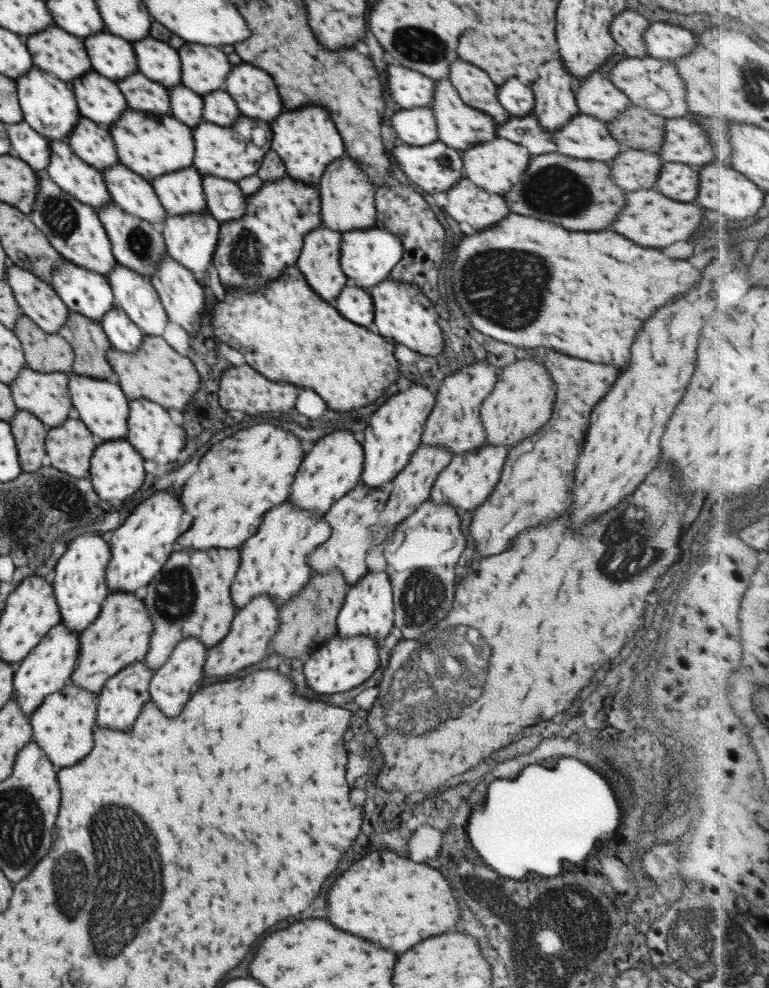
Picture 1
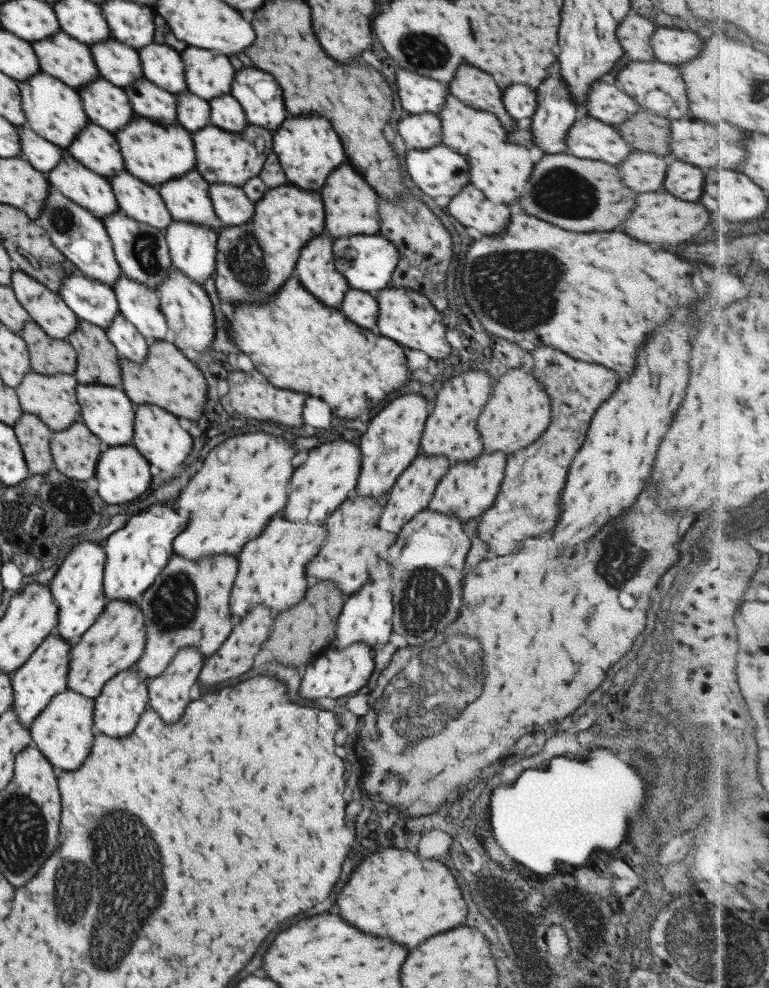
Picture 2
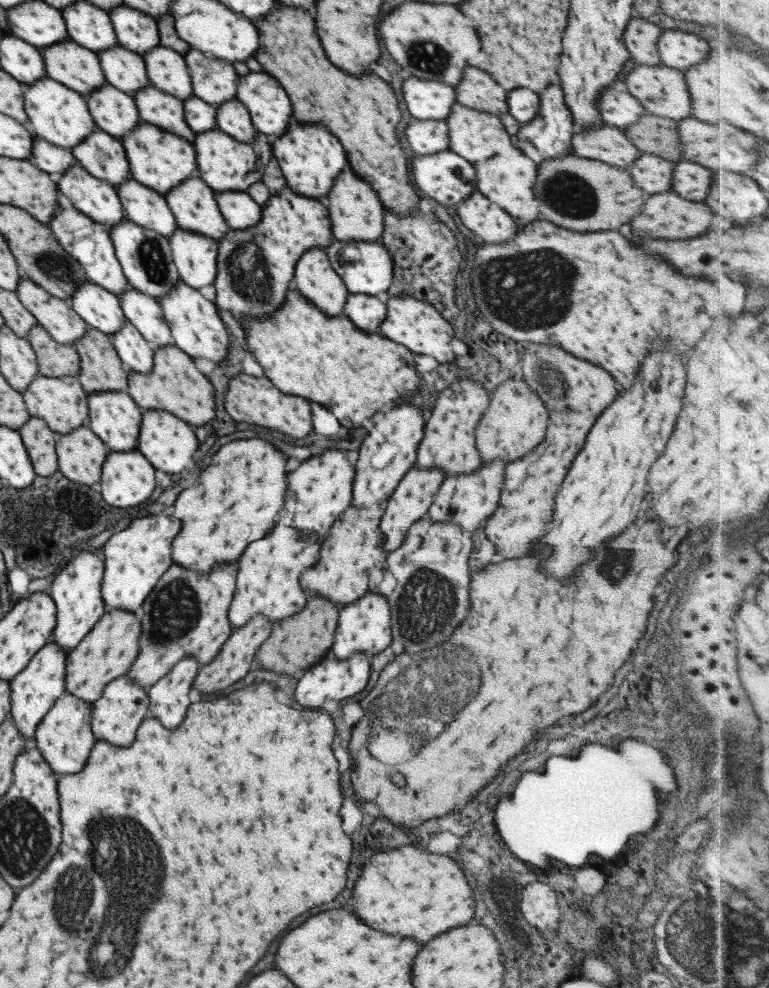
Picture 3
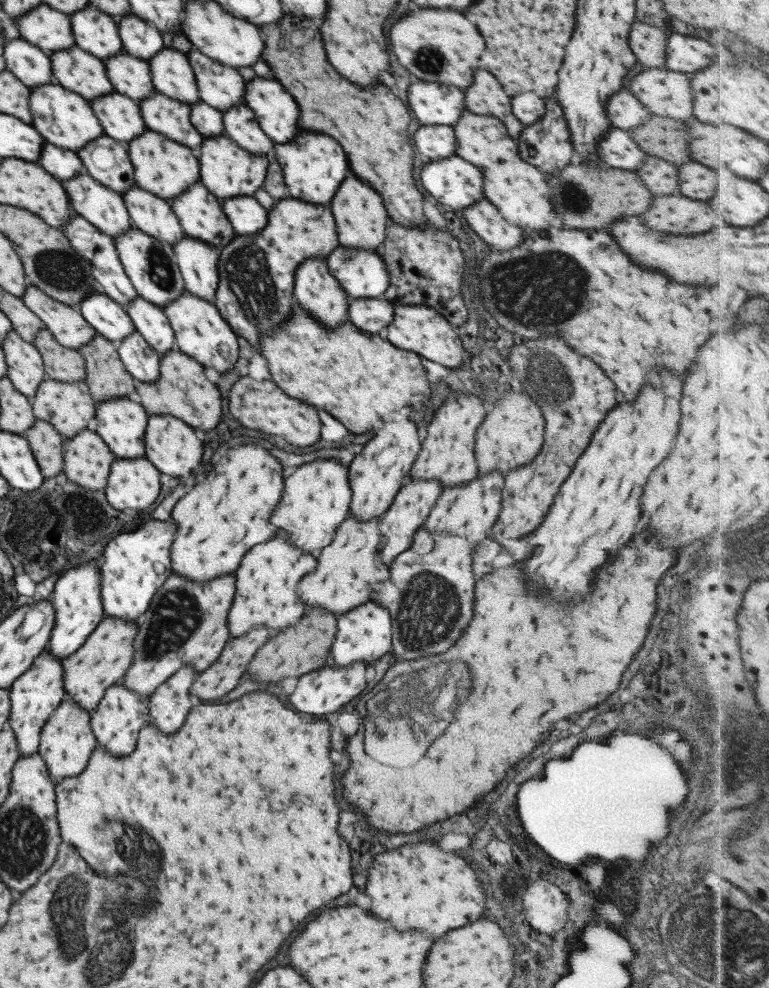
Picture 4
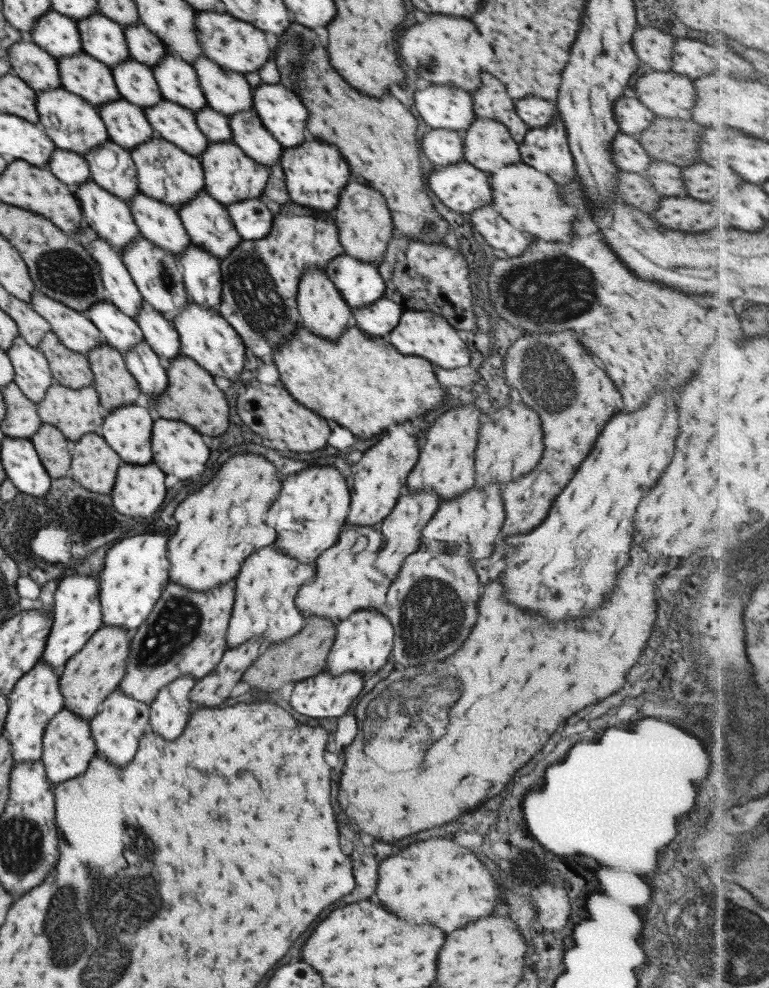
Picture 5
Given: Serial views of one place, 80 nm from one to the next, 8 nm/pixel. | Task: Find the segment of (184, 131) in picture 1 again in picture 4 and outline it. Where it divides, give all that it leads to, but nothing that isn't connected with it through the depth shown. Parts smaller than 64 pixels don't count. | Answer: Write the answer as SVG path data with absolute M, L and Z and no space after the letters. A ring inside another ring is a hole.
M145 129L139 136L124 144L132 164L134 184L159 198L171 201L192 182L199 181L196 153L158 132Z

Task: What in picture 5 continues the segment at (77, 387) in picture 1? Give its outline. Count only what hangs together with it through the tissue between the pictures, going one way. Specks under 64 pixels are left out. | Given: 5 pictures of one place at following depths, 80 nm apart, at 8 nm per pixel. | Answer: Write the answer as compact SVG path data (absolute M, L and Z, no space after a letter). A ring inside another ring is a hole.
M128 404L104 414L101 436L121 461L135 466L153 464L150 445L153 421L149 410Z

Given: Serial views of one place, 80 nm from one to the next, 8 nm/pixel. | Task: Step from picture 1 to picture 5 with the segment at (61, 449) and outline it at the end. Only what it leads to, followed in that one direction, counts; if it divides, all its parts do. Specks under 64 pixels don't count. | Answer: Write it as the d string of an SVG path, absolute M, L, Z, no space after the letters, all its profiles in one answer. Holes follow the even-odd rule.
M96 433L82 434L78 441L69 442L71 466L69 475L83 489L97 494L111 494L115 476L124 462Z

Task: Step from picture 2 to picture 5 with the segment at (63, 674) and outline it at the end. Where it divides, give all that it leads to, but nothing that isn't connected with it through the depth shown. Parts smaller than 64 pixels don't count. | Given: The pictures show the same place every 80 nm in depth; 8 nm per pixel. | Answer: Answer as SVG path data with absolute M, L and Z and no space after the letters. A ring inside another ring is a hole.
M39 658L33 668L19 677L11 692L6 694L8 709L3 723L3 734L9 741L14 764L40 760L43 729L64 708L63 697L59 692L59 677L57 670L53 670L52 666Z

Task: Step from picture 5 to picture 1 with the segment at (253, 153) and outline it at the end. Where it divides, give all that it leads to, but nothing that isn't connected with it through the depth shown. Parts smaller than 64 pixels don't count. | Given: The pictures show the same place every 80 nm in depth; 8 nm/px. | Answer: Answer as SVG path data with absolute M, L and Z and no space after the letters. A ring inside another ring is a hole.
M214 90L201 97L203 110L201 118L203 121L212 122L219 126L231 126L241 116L235 101L225 90Z

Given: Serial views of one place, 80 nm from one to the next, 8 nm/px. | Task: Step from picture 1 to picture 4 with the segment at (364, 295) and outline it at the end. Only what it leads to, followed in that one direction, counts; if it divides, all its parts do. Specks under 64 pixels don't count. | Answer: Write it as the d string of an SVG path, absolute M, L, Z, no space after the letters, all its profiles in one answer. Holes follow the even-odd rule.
M385 298L348 299L346 314L360 331L383 335L384 328L391 322L393 305Z

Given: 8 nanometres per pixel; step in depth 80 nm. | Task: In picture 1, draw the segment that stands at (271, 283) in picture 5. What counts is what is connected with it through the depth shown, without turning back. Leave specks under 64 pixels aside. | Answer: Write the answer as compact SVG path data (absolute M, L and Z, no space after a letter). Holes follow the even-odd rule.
M289 176L271 182L262 181L256 192L245 197L246 209L243 216L234 221L220 223L218 226L218 239L211 263L225 289L233 289L233 286L239 286L239 288L251 288L253 290L261 284L266 284L271 278L279 276L279 272L285 266L295 264L302 248L303 236L310 230L318 229L322 225L317 187L301 184Z

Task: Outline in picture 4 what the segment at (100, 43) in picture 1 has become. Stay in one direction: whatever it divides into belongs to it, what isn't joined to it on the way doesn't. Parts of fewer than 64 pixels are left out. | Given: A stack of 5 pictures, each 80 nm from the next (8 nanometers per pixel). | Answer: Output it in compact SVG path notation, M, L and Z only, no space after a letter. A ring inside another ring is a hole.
M119 52L107 57L103 63L113 90L119 94L138 102L155 91L147 61Z

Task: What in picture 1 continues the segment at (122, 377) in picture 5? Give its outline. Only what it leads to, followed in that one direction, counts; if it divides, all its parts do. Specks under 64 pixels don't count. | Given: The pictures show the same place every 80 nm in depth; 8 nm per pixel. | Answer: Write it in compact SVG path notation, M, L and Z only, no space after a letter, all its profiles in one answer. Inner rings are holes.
M69 310L66 323L56 333L71 345L74 356L71 372L79 377L114 381L114 372L106 359L110 342L99 322Z

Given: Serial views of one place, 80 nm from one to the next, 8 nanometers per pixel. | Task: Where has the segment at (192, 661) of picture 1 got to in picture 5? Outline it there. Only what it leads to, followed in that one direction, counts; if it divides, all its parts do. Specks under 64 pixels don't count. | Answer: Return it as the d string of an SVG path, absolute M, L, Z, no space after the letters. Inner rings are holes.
M181 675L158 690L148 704L149 730L165 740L175 740L181 734L189 718L191 704L188 694L194 681L189 675Z

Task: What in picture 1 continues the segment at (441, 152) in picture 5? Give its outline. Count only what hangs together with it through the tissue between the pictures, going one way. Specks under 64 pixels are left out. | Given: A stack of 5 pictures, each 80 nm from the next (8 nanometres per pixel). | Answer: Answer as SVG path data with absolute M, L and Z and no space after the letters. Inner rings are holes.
M430 108L396 110L389 118L393 132L400 143L425 146L438 140L436 122Z

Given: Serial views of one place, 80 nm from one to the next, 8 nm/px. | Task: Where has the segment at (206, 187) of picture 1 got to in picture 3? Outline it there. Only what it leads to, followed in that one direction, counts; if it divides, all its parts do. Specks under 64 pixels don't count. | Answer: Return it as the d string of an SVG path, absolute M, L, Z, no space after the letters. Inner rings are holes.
M214 192L214 199L227 226L243 230L260 221L261 207L246 192Z

